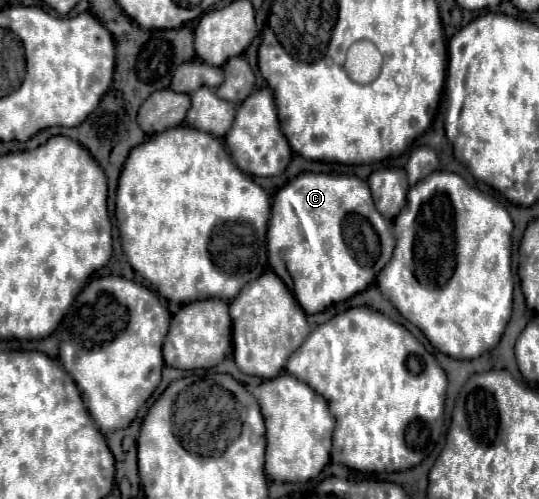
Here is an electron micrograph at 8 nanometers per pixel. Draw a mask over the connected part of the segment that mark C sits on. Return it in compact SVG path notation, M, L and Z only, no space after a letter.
M307 171L272 197L268 263L281 279L291 281L291 291L307 313L319 313L331 303L365 291L391 259L395 237L389 230L390 221L377 213L369 187L361 181L359 177Z

